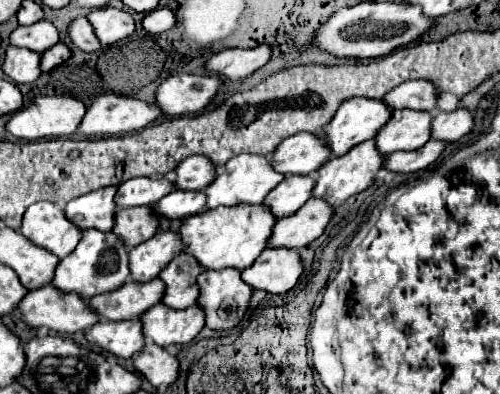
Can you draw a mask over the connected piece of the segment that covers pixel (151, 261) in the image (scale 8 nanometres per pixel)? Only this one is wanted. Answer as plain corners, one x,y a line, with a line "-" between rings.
171,231
155,233
149,241
129,251
131,281
145,283
155,279
159,275
159,269
163,269
163,265
169,265
181,253
183,253
183,243
179,235

